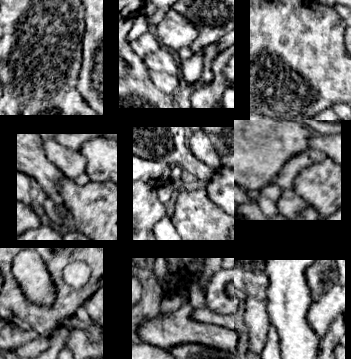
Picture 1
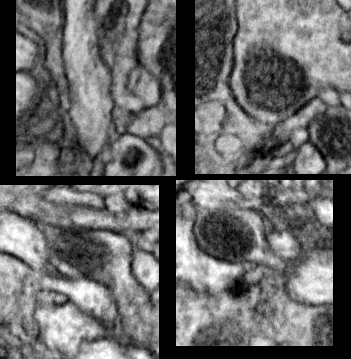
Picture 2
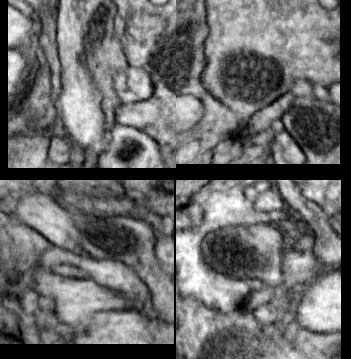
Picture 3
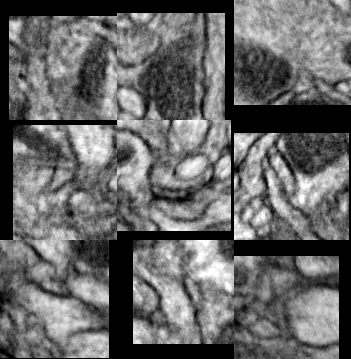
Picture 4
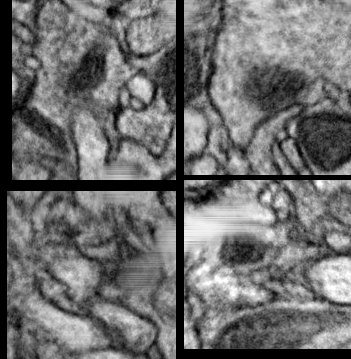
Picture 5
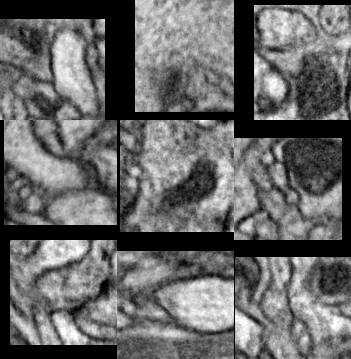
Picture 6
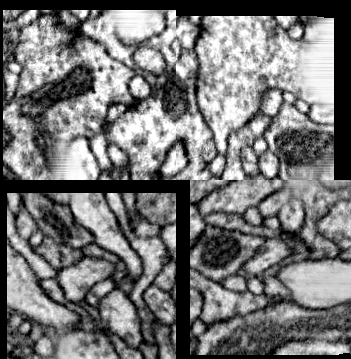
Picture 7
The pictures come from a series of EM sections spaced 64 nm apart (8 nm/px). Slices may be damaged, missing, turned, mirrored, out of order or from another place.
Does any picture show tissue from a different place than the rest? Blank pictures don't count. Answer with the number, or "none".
none

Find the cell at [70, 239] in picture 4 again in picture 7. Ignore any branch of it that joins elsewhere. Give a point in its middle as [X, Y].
[77, 278]

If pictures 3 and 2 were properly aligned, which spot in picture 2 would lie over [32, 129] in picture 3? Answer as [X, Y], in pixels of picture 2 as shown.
[42, 142]

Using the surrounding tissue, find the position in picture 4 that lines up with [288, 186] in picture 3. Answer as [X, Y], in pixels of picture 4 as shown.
[277, 196]

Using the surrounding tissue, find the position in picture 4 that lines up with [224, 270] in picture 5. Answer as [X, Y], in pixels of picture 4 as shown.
[217, 264]

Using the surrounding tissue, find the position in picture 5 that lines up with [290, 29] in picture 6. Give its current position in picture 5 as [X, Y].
[153, 32]

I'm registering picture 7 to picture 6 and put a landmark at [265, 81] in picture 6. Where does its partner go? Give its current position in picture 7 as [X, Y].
[127, 83]

